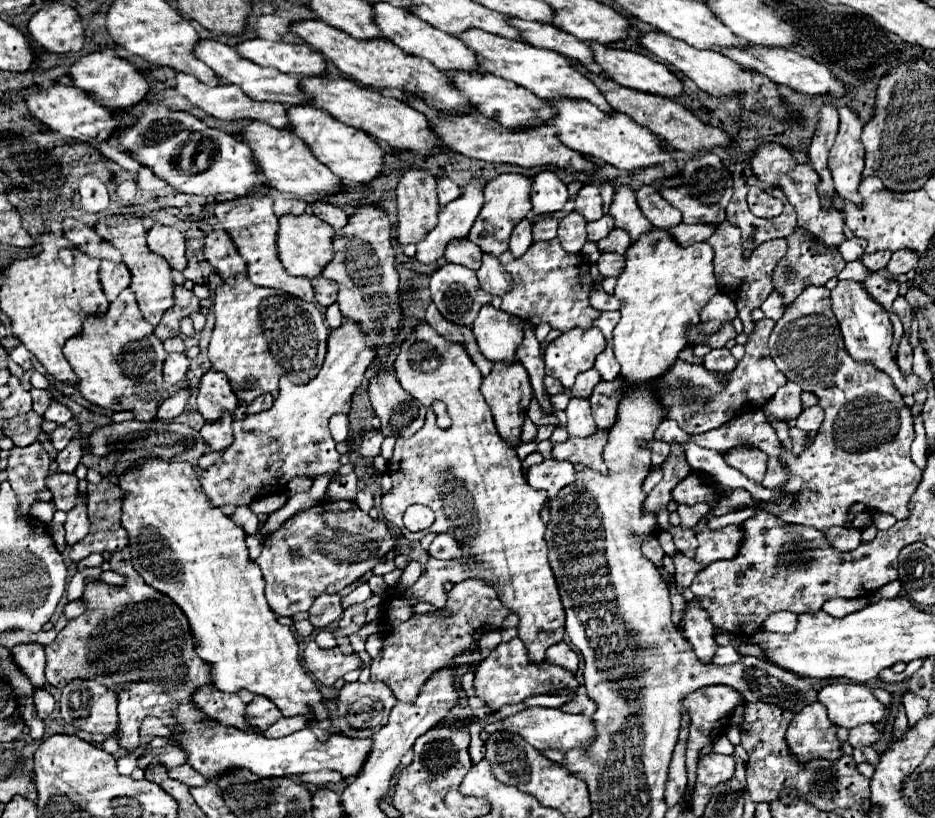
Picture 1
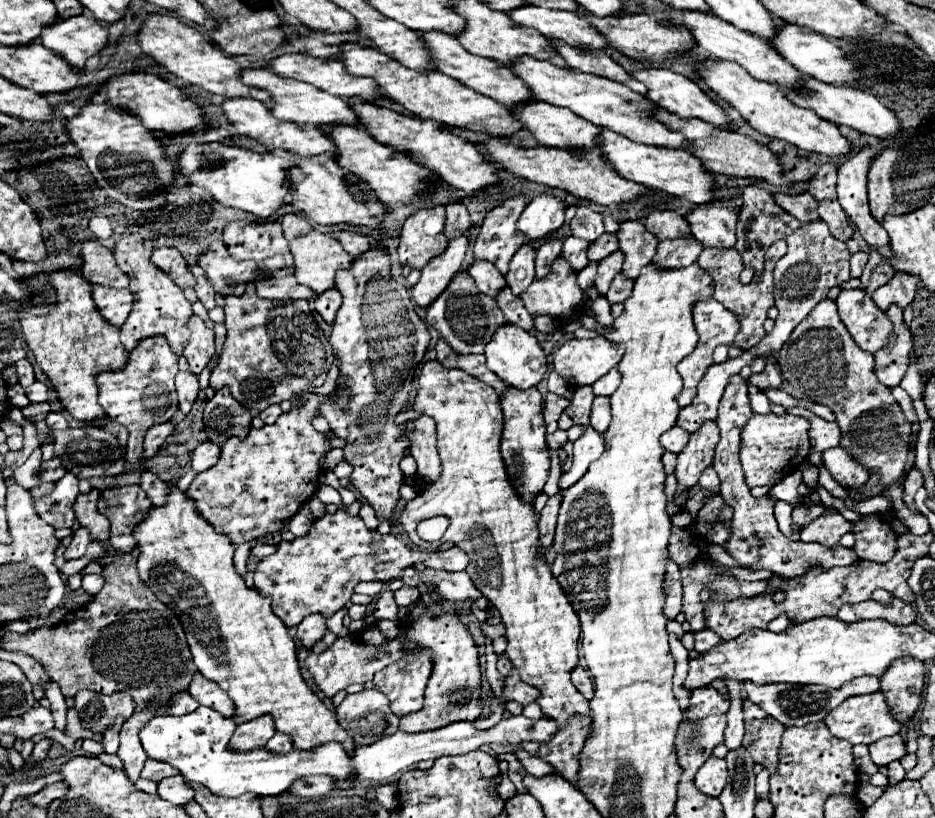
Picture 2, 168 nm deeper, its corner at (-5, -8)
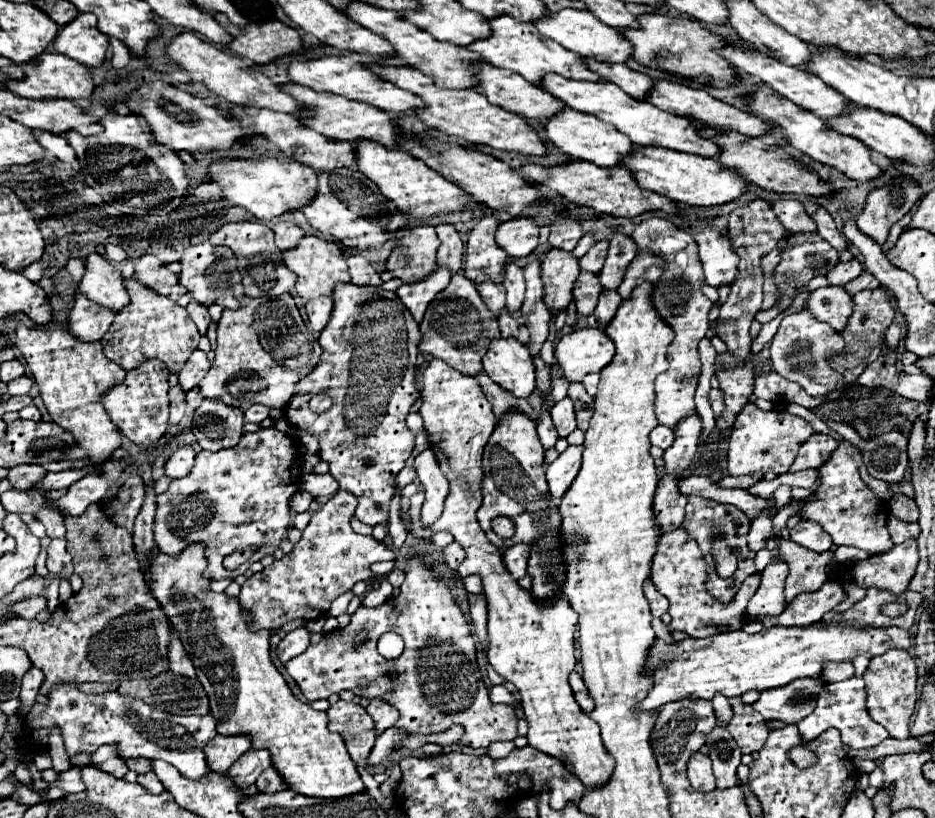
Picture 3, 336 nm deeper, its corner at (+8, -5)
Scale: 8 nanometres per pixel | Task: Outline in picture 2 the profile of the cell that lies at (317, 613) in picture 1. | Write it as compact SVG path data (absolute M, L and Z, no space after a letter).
M318 614L306 616L306 620L302 620L302 624L298 624L298 640L302 642L302 646L306 650L312 650L312 646L318 640L322 640L324 632L326 632L326 618L318 616Z

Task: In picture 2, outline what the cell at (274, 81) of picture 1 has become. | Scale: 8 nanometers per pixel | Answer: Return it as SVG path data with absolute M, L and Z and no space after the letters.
M244 70L242 82L248 86L262 88L272 94L270 108L272 108L272 114L278 116L278 120L286 120L286 122L294 122L294 124L312 124L312 126L338 126L338 124L358 126L358 122L360 122L358 114L352 110L350 100L330 96L306 82L282 78L282 76L274 74L272 70Z

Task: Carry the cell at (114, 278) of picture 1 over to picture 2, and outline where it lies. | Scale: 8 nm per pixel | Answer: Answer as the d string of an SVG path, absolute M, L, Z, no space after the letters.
M92 286L92 298L102 318L114 326L122 326L132 312L132 292Z

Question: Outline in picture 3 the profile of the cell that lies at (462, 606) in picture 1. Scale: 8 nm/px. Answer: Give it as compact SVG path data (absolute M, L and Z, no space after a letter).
M373 699L369 705L367 705L367 713L375 719L375 729L377 729L377 735L383 733L385 729L393 727L395 721L399 719L399 711L389 705L389 701L385 699Z

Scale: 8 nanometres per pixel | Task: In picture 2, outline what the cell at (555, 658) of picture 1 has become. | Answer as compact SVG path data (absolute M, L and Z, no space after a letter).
M574 668L574 674L572 674L572 684L582 692L582 696L586 698L586 700L592 700L592 696L594 696L594 690L592 690L592 682L590 682L590 678L588 678L588 674L586 674L586 670L584 668Z

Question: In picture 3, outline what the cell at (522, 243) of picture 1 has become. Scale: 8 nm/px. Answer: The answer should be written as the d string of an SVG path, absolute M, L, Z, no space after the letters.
M507 261L503 265L505 269L505 281L503 281L503 287L507 291L507 309L513 313L517 309L521 309L521 303L525 299L525 279L523 279L523 269L513 263L513 261Z

